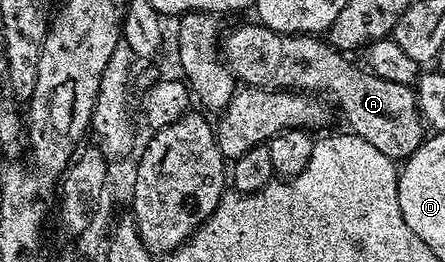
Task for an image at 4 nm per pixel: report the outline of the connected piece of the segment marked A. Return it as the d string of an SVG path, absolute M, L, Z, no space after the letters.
M259 22L248 24L240 28L229 38L226 46L223 45L222 56L226 61L226 67L241 85L261 92L291 93L291 94L317 94L321 92L329 96L340 107L344 120L349 124L351 131L360 136L374 150L386 154L394 162L403 162L412 156L425 143L426 123L420 115L417 93L409 85L396 82L386 82L373 76L363 67L355 68L349 57L341 51L337 51L331 43L320 41L323 39L311 36L281 36L279 32L271 32Z

